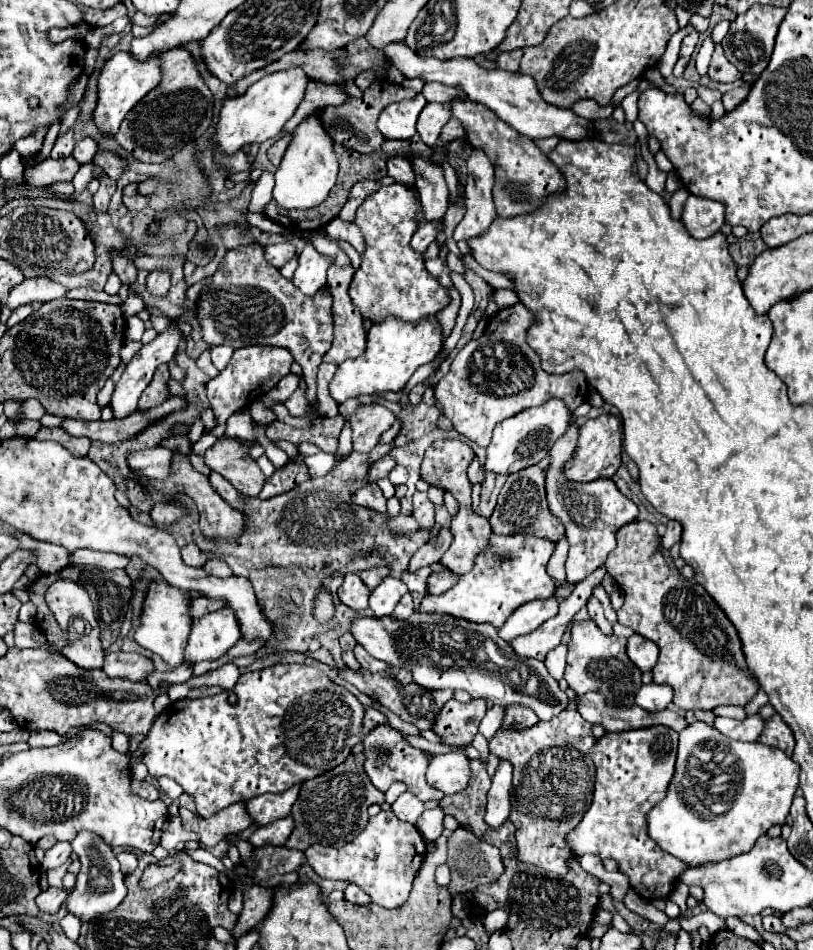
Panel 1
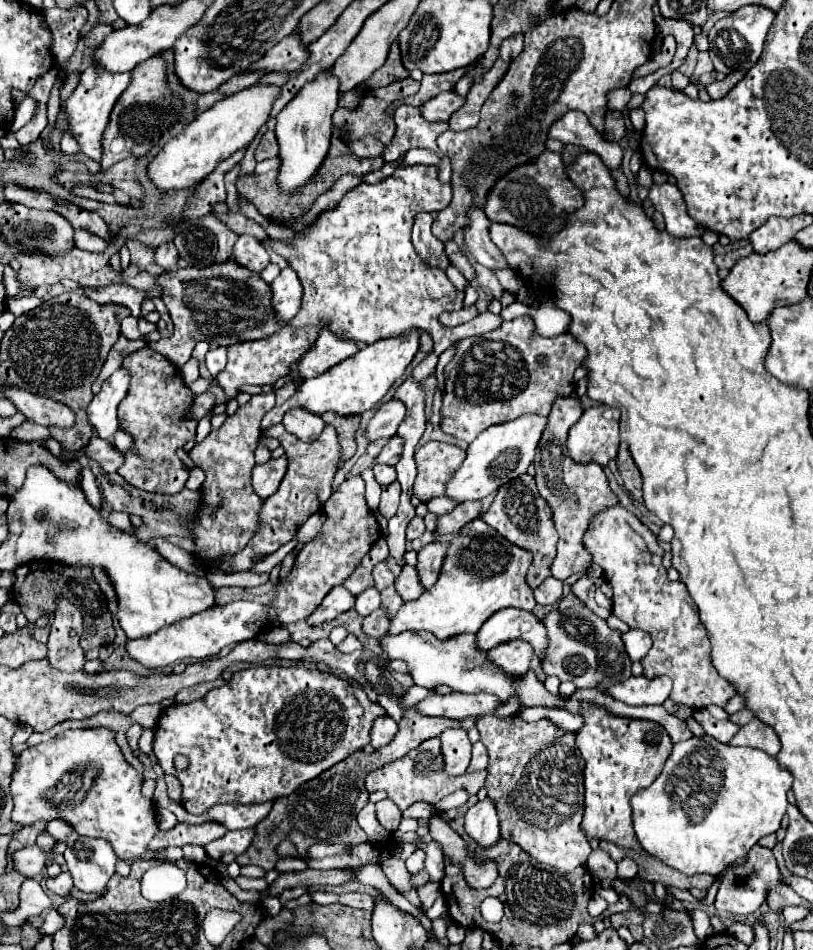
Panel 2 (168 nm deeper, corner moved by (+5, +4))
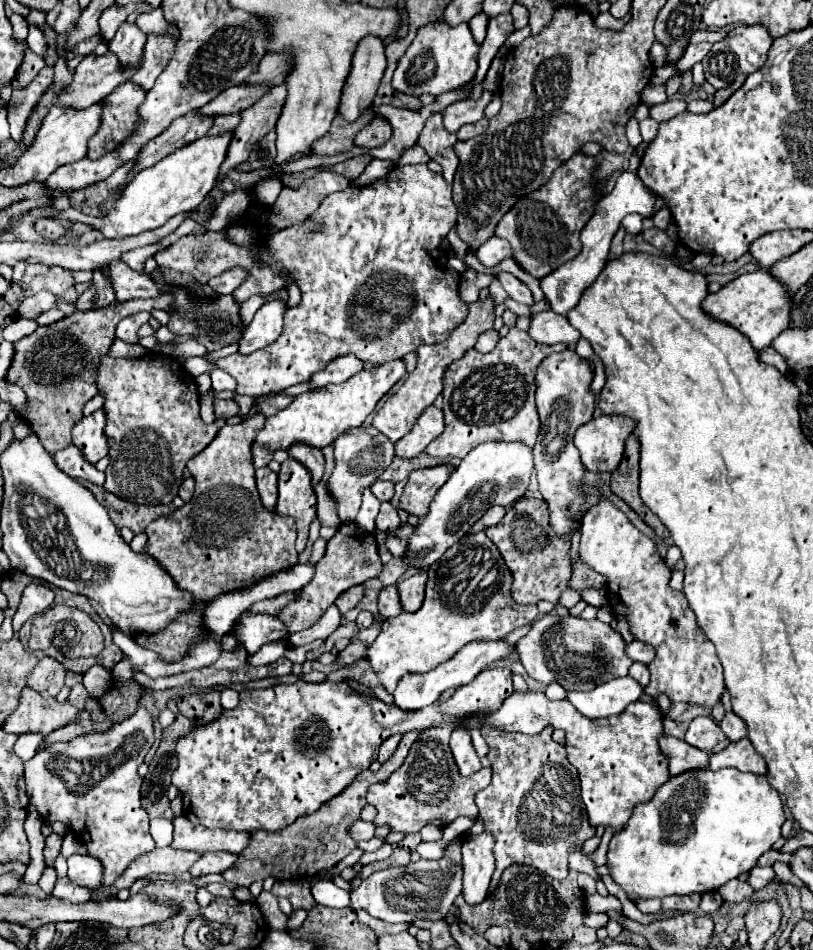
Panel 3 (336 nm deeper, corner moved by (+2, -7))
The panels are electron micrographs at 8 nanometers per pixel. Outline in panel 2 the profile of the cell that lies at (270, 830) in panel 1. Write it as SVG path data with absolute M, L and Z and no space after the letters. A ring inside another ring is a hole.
M241 829L241 831L233 831L233 833L225 833L221 839L211 841L205 845L205 853L211 859L217 859L225 865L233 863L237 853L243 853L249 847L249 841L253 839L253 829Z

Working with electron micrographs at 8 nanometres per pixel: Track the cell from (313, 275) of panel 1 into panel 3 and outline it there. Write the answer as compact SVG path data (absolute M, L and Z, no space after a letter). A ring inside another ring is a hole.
M268 300L252 318L248 324L248 330L244 332L240 340L240 352L250 354L254 350L260 350L272 342L278 340L282 328L284 328L284 312L288 310L288 304L284 300Z

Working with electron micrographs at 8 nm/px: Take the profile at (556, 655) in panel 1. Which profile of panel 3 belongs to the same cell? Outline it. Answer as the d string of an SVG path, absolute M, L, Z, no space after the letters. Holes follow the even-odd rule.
M502 638L500 640L474 640L472 644L464 646L456 656L452 656L448 662L440 664L438 668L434 668L434 670L430 670L426 674L406 674L406 676L402 676L396 690L394 690L396 706L400 706L404 710L420 710L420 708L426 708L430 704L436 704L438 696L444 690L468 684L472 678L478 676L480 670L488 668L494 662L506 660L514 650L516 648L512 644L508 644L506 640L502 640ZM432 696L434 696L434 702L432 702Z

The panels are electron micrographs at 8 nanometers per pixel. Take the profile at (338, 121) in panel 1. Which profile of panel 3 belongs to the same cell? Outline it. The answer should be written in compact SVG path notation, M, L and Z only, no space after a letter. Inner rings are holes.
M376 116L366 128L362 128L358 134L356 134L356 146L362 146L362 148L380 148L384 146L392 136L392 126L386 118L382 116Z

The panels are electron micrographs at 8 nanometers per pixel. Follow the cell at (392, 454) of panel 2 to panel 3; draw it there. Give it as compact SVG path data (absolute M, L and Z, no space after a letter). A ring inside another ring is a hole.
M428 406L424 410L424 414L418 418L416 426L396 442L396 456L398 458L414 458L420 452L424 452L424 448L436 438L440 436L444 430L444 416L442 410Z

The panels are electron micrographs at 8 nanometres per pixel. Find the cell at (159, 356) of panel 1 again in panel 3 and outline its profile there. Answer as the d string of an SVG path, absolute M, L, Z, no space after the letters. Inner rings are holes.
M104 408L96 410L90 416L84 416L72 430L72 442L78 446L86 460L96 464L108 454L108 436L104 436Z

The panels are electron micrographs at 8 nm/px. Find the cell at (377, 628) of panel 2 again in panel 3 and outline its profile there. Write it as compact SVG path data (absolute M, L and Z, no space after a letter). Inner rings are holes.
M352 640L352 642L336 656L336 660L338 660L340 664L352 664L352 662L358 662L358 660L366 658L366 652L368 652L368 644L366 644L366 642Z

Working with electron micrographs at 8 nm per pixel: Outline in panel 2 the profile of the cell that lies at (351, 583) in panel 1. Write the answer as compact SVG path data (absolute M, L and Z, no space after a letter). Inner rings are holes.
M343 585L339 587L333 587L329 591L329 595L323 599L323 603L307 617L307 625L321 625L325 621L331 621L335 619L339 613L345 613L353 607L353 601L355 597L347 593L347 589Z

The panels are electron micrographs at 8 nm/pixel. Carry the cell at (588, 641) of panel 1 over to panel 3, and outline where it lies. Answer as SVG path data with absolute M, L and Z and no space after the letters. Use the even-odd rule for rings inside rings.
M546 614L532 624L532 630L524 638L518 640L516 650L520 654L520 660L522 660L528 676L542 682L544 686L558 682L566 690L592 690L594 686L608 682L612 678L628 676L628 668L632 666L632 660L626 656L624 646L626 644L622 640L622 636L618 632L614 632L610 624L604 624L600 620L584 620L584 618L572 616L572 614L568 614L564 618Z

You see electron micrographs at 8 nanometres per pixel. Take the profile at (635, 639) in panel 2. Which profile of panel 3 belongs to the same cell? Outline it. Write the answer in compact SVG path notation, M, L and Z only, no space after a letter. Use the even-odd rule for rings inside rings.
M634 640L626 646L626 654L630 660L642 662L642 664L650 664L654 660L654 648L650 644L644 644L638 640Z

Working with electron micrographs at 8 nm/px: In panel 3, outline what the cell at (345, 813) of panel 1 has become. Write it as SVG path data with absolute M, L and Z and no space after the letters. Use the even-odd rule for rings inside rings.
M420 732L404 734L394 756L388 762L384 762L378 772L372 770L360 772L360 776L356 776L356 780L348 788L344 788L344 792L340 792L340 796L334 796L332 800L328 800L328 804L322 804L322 808L318 808L314 814L302 816L300 820L296 820L294 824L290 824L280 832L264 832L264 830L254 832L250 844L244 848L244 852L240 852L238 862L224 872L226 882L234 886L250 886L252 882L264 880L268 876L274 876L276 880L304 880L320 872L330 872L342 858L346 858L352 850L356 850L356 842L348 834L348 830L350 824L360 820L360 812L366 806L368 788L376 782L388 780L388 776L402 766L404 758L408 756L418 736Z

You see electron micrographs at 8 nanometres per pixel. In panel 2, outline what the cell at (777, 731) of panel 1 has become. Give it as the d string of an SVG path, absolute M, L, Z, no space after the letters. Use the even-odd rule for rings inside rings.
M753 719L747 725L743 725L731 737L729 745L745 745L745 747L761 749L761 751L765 751L771 757L775 757L777 749L781 749L781 743L777 741L777 735L773 733L773 729L765 729L765 725L761 725L757 719Z

